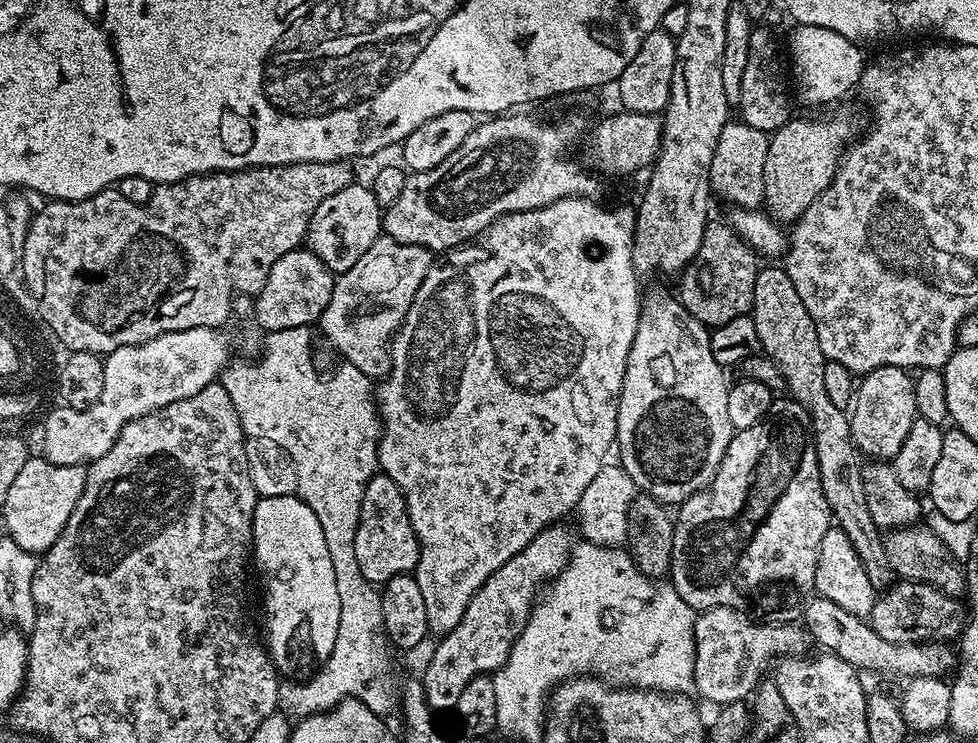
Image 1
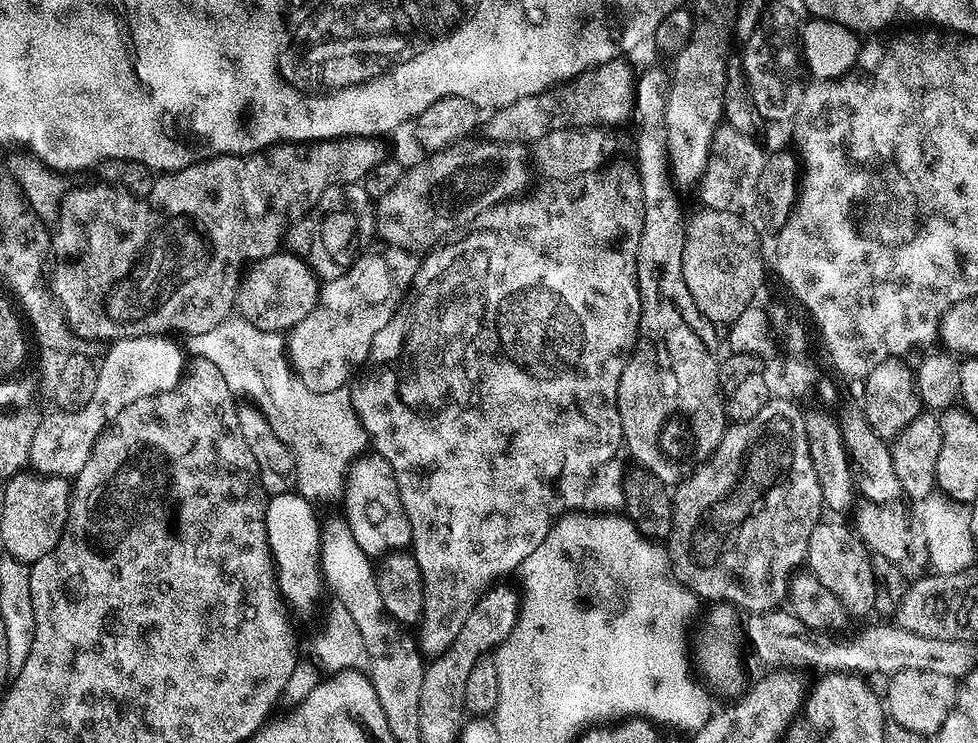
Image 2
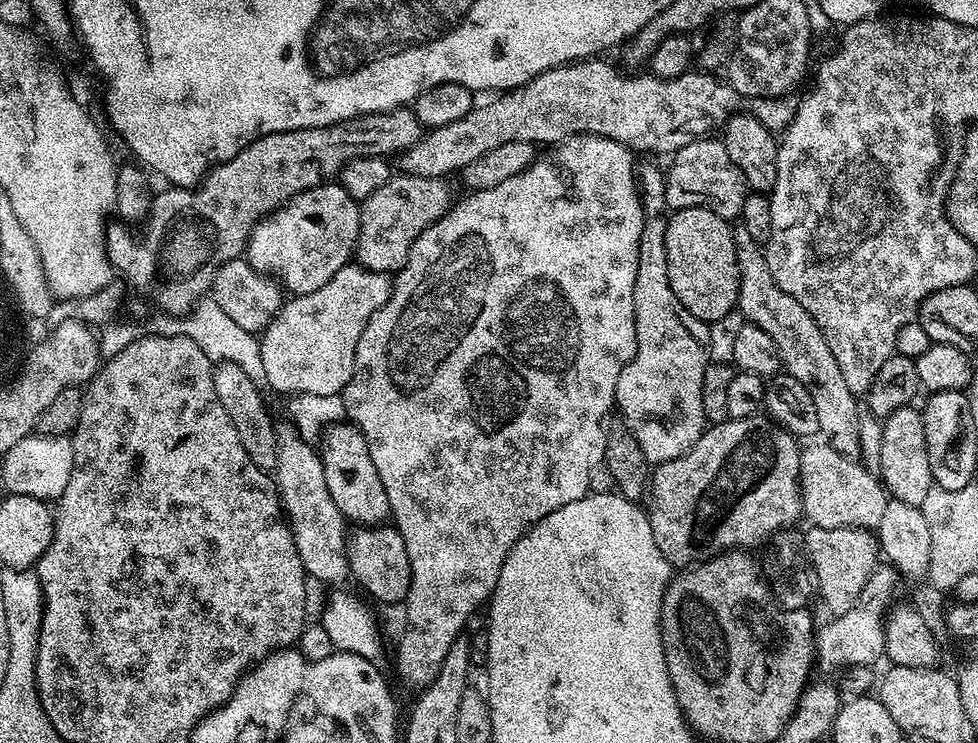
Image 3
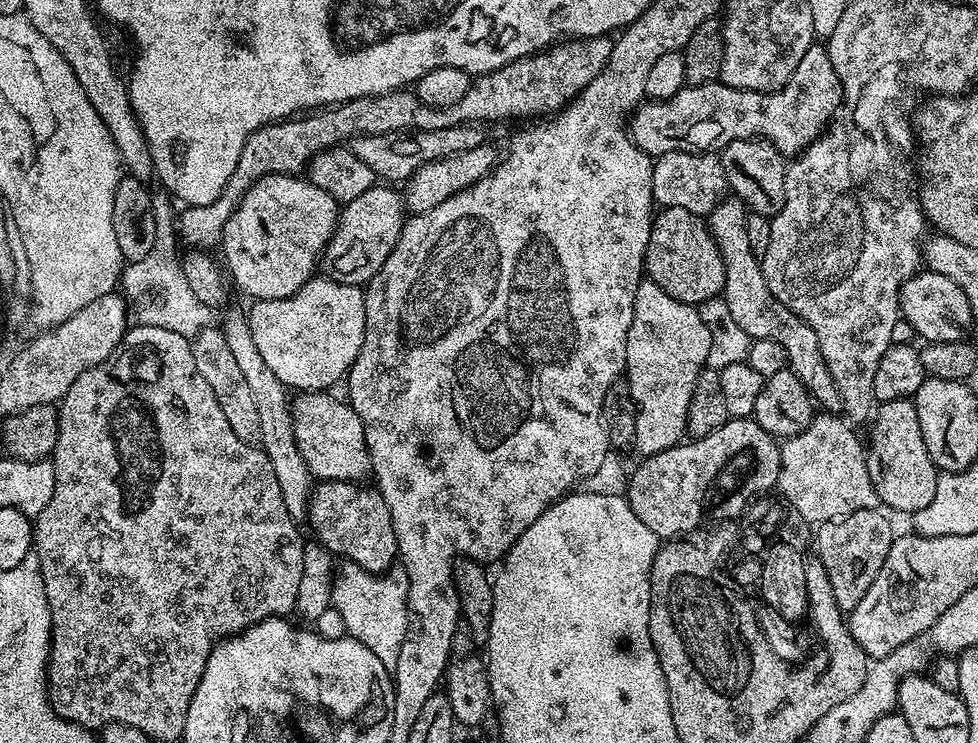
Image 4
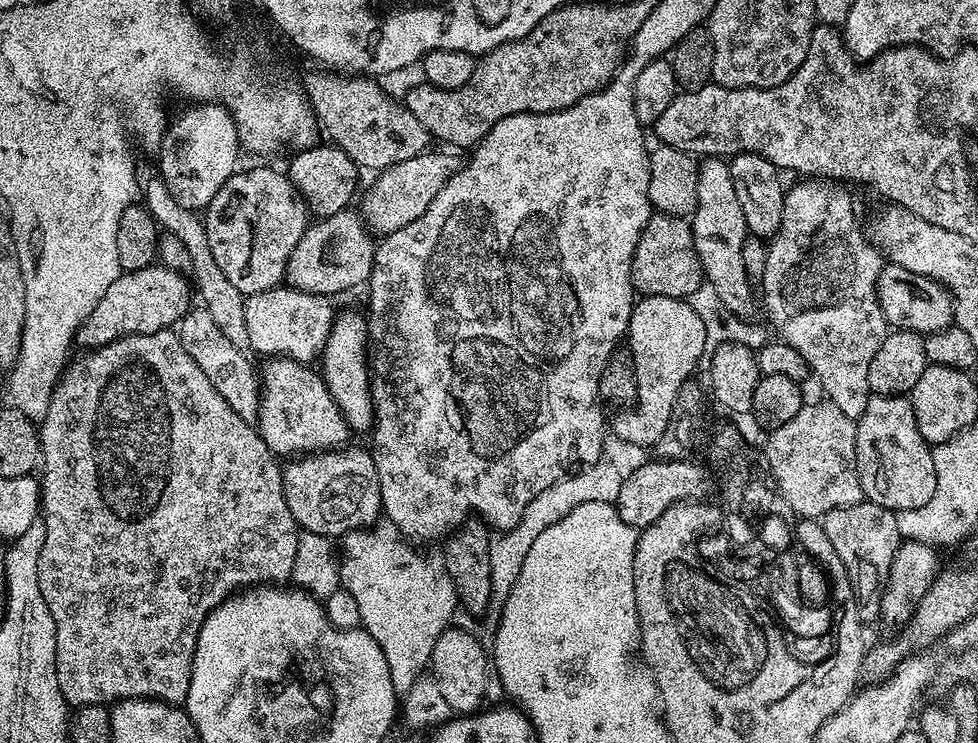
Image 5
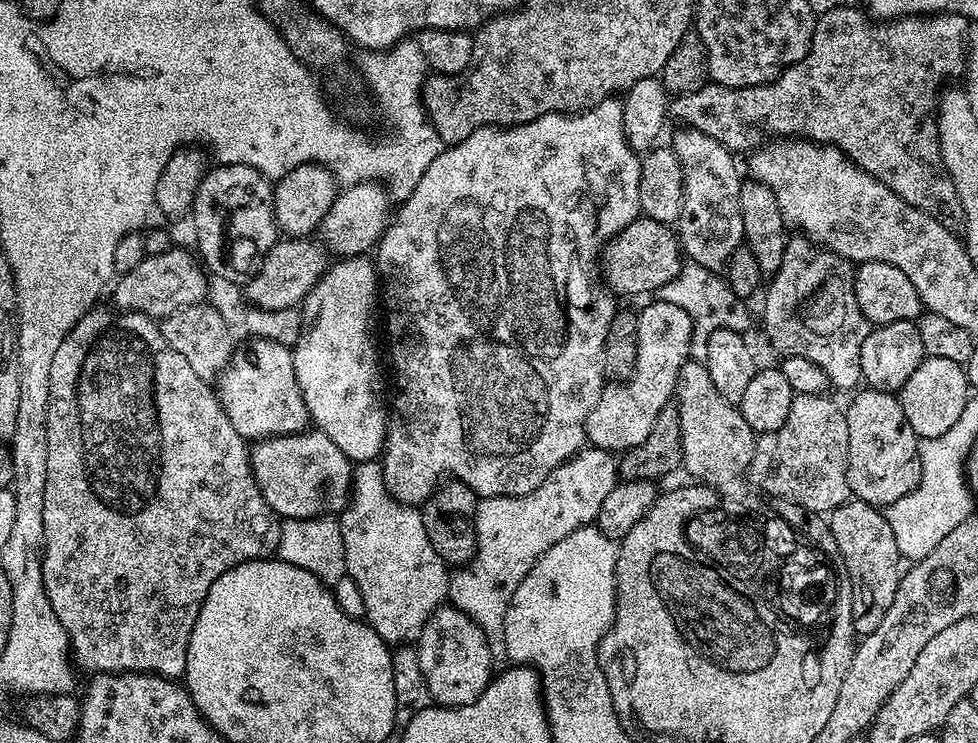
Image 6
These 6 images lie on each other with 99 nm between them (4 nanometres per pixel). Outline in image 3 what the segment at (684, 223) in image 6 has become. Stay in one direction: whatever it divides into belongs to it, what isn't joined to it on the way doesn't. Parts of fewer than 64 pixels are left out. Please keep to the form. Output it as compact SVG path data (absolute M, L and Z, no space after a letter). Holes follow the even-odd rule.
M733 227L734 242L738 250L738 270L740 271L740 303L738 312L745 321L770 334L774 338L774 346L778 346L780 363L787 375L798 378L802 386L810 390L810 398L818 414L819 435L834 450L844 456L859 457L860 452L860 408L856 405L857 393L846 386L846 378L842 375L834 354L830 354L830 346L826 346L826 338L814 322L810 314L802 307L798 298L790 298L782 286L774 282L774 274L770 274L770 266L764 257L764 249L744 227Z

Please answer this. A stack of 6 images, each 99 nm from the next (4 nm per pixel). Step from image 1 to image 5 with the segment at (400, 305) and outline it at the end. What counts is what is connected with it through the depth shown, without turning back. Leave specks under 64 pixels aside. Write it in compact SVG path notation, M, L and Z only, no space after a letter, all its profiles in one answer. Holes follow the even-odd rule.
M277 286L270 290L262 290L253 296L245 296L244 313L246 314L246 338L251 351L261 352L261 357L285 356L290 360L297 360L299 364L311 365L324 349L328 331L332 328L334 311L333 301L327 296L315 296L299 292L296 288Z

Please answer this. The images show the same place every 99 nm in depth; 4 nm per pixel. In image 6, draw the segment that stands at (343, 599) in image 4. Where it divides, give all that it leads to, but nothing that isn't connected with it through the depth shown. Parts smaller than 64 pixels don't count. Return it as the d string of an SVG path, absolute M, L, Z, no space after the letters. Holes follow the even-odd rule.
M361 461L353 469L352 495L338 523L346 555L345 575L354 580L364 598L367 623L390 646L417 641L426 621L445 603L451 580L447 563L436 553L428 538L421 511L413 505L401 504L389 494L381 463Z

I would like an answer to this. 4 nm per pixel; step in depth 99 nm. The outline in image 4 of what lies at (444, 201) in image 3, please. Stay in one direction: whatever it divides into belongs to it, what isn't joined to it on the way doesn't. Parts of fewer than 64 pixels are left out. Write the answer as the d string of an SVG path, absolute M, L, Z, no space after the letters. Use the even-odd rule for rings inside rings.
M374 186L339 209L336 229L322 257L323 271L331 279L364 286L382 270L382 262L390 258L406 219L403 195L392 188L395 187Z

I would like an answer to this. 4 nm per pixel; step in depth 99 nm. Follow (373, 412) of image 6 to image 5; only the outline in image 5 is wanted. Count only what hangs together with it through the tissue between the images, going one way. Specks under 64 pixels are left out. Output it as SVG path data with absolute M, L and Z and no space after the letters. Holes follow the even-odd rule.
M344 312L333 319L324 349L318 357L318 371L353 433L367 433L372 426L372 381L367 350L368 321L365 313Z

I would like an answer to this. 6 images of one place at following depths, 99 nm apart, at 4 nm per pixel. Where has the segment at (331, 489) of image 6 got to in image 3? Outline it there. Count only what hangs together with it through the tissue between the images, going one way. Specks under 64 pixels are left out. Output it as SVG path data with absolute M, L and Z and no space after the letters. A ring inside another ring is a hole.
M360 526L347 537L347 558L351 579L357 580L380 604L396 604L407 601L410 590L410 558L406 554L406 542L394 526Z

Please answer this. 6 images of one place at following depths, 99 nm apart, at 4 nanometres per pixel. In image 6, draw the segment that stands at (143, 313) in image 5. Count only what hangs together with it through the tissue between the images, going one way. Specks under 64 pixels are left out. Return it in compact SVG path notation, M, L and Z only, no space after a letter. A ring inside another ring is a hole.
M173 246L166 254L148 256L134 270L123 273L115 281L117 309L143 312L146 316L163 318L183 308L205 303L209 273L191 251ZM192 256L193 257L192 257ZM120 280L120 281L119 281Z

